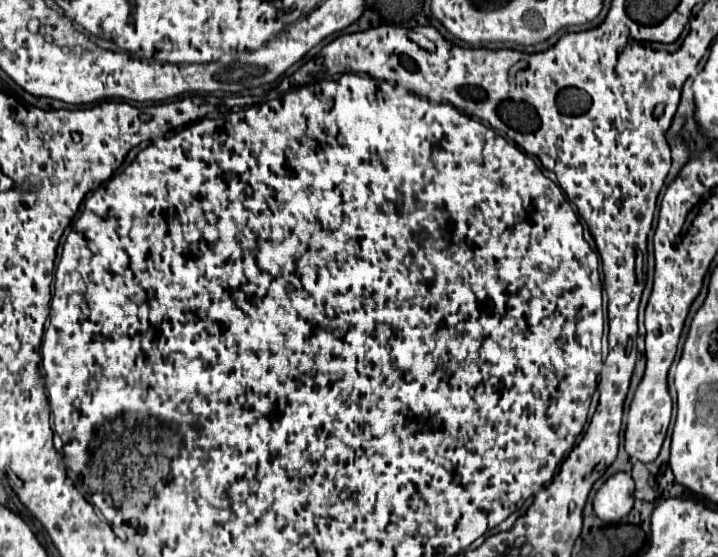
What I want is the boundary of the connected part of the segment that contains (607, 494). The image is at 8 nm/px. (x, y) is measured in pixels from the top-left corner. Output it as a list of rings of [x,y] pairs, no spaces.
[[[628,472],[612,474],[594,496],[594,512],[604,522],[620,522],[634,506],[634,480]]]

